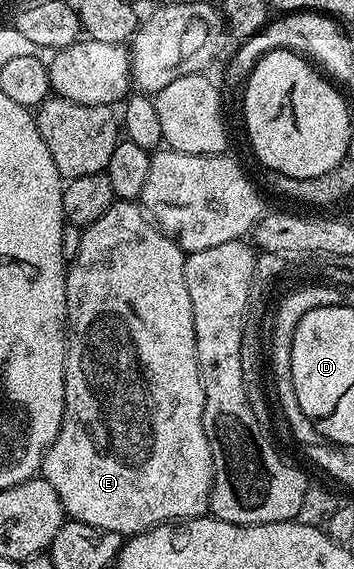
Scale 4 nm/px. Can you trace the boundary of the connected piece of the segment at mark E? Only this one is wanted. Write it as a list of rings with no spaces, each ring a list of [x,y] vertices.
[[[117,201],[109,209],[105,209],[105,213],[101,213],[101,217],[97,217],[97,221],[93,221],[89,226],[82,228],[79,239],[79,248],[75,251],[75,260],[70,260],[67,267],[67,352],[65,353],[65,413],[61,421],[61,429],[57,433],[57,437],[53,441],[53,445],[49,445],[49,449],[43,458],[43,466],[41,468],[41,478],[49,481],[49,485],[53,485],[53,489],[57,493],[57,497],[61,497],[61,505],[64,512],[74,522],[84,523],[90,527],[99,527],[102,531],[112,531],[124,537],[140,535],[142,531],[148,531],[151,527],[157,527],[161,523],[170,523],[172,521],[182,521],[184,519],[198,519],[208,514],[211,505],[211,486],[215,480],[215,466],[213,465],[213,453],[209,441],[205,437],[205,425],[203,424],[203,414],[205,413],[205,389],[203,382],[199,376],[199,362],[197,361],[197,353],[195,352],[195,326],[193,325],[193,301],[189,301],[189,285],[185,285],[185,261],[187,255],[178,243],[174,243],[168,235],[164,235],[154,223],[151,222],[146,211],[135,201]]]

